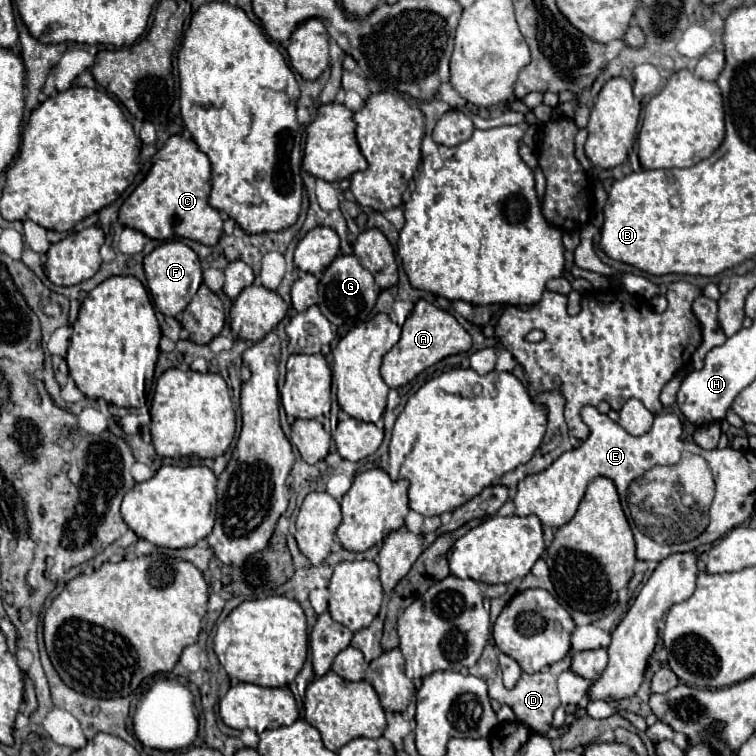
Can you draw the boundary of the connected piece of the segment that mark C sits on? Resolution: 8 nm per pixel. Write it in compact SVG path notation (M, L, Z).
M180 135L170 137L152 157L152 169L146 179L130 193L120 207L120 223L144 233L150 239L192 239L202 245L216 245L222 235L222 215L208 205L210 161L198 151L196 143Z

